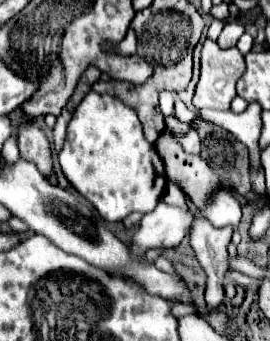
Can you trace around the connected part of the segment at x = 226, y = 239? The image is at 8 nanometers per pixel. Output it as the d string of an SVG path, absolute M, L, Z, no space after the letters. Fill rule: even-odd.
M194 220L194 228L190 230L190 246L196 252L200 266L204 268L206 280L206 304L216 308L224 300L224 274L228 272L228 244L232 240L234 226L214 228L206 224L206 220Z

